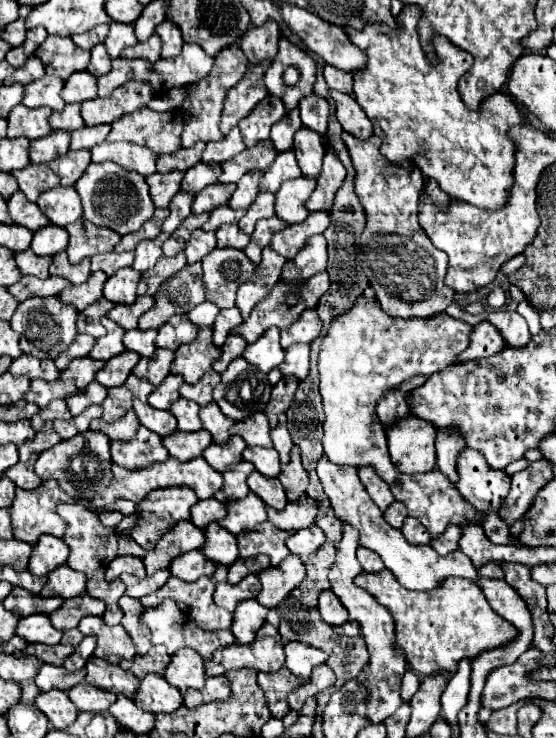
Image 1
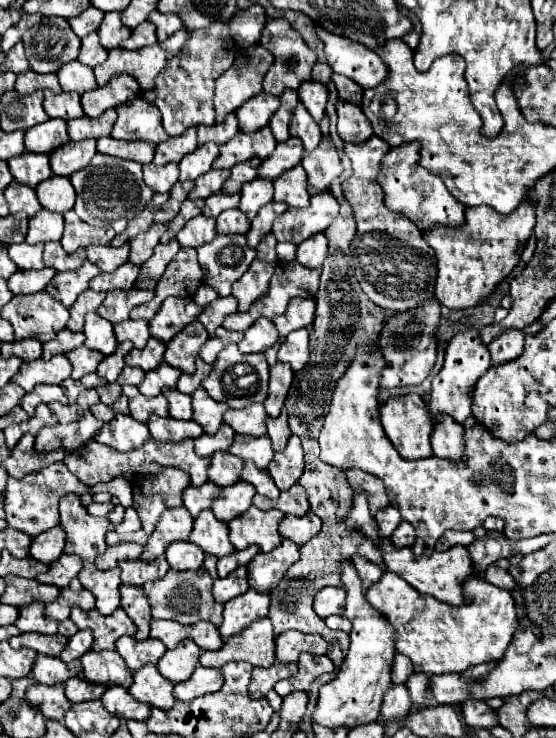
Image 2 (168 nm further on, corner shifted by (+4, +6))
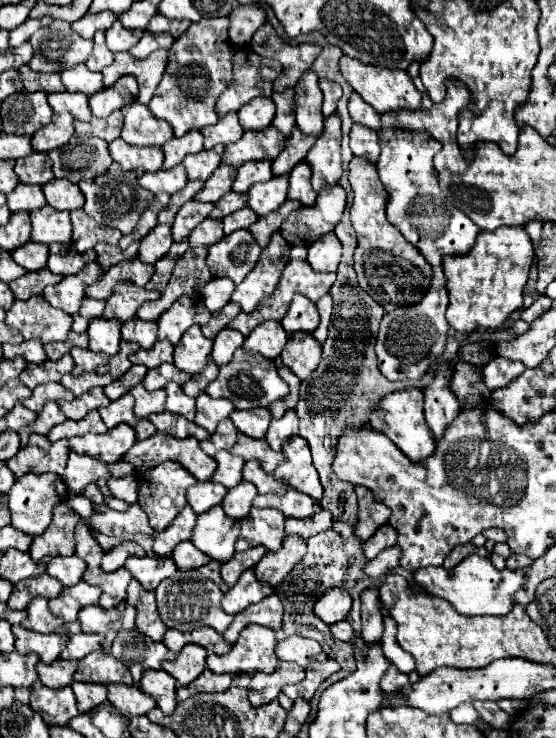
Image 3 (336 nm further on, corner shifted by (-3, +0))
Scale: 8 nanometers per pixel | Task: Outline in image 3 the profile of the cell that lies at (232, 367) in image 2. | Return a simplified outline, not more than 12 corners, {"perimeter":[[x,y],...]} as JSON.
{"perimeter":[[239,348],[205,390],[237,410],[287,396],[275,362]]}

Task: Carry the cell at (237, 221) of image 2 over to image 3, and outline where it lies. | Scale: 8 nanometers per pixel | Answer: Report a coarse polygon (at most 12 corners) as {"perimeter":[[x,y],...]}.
{"perimeter":[[251,208],[223,218],[223,232],[249,228],[257,220]]}

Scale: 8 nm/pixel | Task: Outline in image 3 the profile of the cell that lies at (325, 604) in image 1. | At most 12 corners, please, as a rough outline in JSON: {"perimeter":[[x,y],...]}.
{"perimeter":[[331,588],[315,602],[315,614],[325,624],[347,618],[351,596]]}

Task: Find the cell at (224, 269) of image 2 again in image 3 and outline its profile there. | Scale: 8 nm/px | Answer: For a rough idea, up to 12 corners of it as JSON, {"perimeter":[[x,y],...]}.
{"perimeter":[[249,230],[209,248],[213,276],[241,284],[255,268],[261,248]]}

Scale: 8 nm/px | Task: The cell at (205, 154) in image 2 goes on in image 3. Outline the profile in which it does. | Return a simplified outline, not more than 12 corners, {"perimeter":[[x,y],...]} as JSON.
{"perimeter":[[215,150],[187,154],[189,180],[207,180],[219,164]]}

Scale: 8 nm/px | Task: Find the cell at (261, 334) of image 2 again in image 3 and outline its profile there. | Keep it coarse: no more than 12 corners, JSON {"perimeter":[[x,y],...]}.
{"perimeter":[[263,322],[243,348],[273,360],[287,334],[279,322]]}

